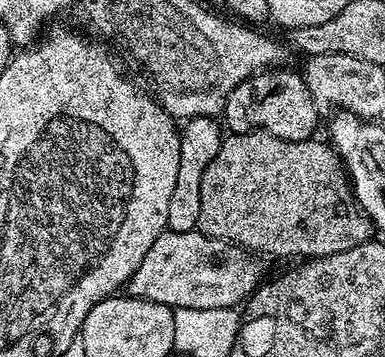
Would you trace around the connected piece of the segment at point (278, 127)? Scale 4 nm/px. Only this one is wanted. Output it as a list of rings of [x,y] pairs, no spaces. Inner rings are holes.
[[[287,69],[260,70],[229,92],[227,103],[221,111],[222,117],[227,117],[225,126],[228,131],[246,134],[249,130],[264,130],[281,140],[294,142],[306,142],[316,137],[320,107],[313,100],[302,73],[295,71],[294,74]]]

